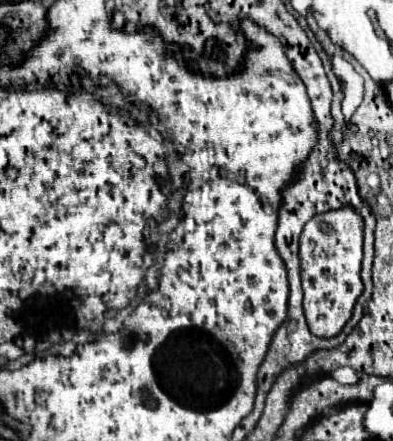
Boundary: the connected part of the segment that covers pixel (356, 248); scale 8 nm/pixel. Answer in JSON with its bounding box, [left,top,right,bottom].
[299,207,363,337]

